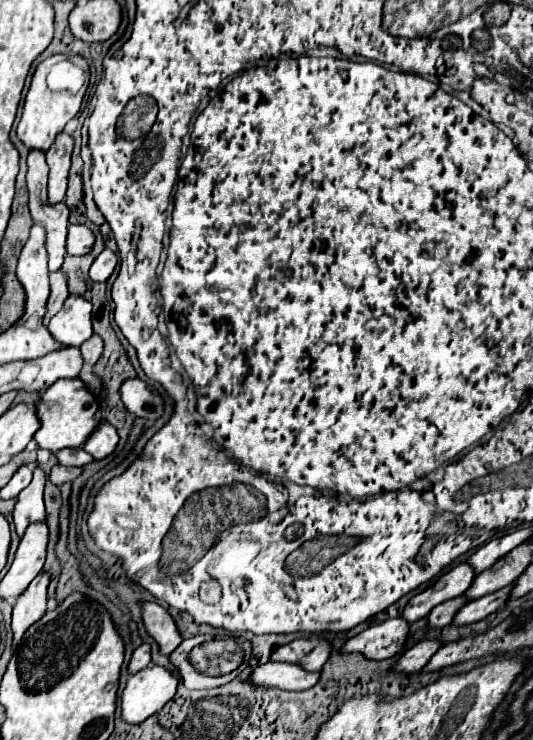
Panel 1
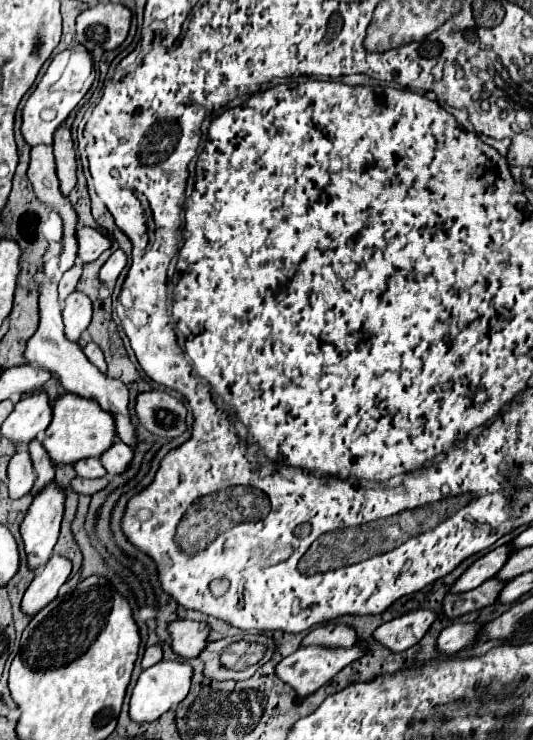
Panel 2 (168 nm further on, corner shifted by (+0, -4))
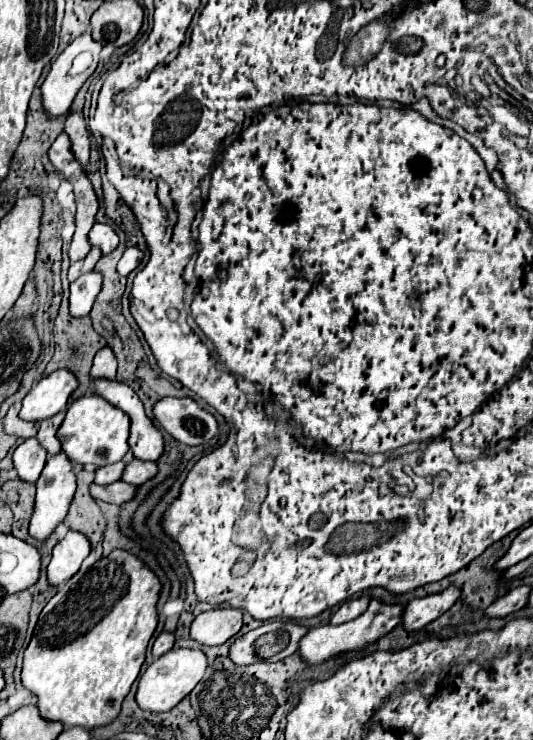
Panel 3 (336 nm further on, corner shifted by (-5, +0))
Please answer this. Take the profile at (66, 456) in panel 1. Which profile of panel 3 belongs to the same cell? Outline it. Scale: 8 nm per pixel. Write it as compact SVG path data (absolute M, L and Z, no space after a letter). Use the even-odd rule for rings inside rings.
M118 461L118 463L106 465L106 467L98 467L98 469L96 469L96 479L94 479L94 481L96 481L98 485L106 485L106 483L118 481L122 469L124 469L124 461Z

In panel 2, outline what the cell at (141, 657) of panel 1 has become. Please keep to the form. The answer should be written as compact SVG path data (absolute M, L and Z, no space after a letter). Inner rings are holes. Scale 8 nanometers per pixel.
M151 645L151 647L147 647L141 665L143 665L143 669L147 669L147 667L155 665L155 663L161 661L161 659L163 659L163 649L161 649L161 645Z

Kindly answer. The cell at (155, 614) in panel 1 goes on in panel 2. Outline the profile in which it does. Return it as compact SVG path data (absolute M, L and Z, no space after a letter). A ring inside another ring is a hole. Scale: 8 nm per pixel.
M173 621L169 625L169 635L173 637L173 651L185 659L199 657L199 653L207 645L209 631L209 625L203 621Z

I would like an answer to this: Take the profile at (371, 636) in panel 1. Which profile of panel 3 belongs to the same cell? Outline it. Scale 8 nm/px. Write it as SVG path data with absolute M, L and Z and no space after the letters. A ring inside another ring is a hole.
M448 587L442 593L436 595L428 595L422 599L414 599L404 607L402 613L402 627L408 633L420 631L424 629L428 623L432 623L434 619L438 619L442 613L446 613L460 597L460 589L456 587Z

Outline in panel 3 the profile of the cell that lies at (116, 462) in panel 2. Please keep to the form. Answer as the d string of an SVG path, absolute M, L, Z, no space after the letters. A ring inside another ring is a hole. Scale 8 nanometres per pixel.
M134 457L132 461L126 463L122 479L126 483L132 483L132 485L142 485L144 481L148 481L154 475L156 475L156 463L154 461L140 461Z

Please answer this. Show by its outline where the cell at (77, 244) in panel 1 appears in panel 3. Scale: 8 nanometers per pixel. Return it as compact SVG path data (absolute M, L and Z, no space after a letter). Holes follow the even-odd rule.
M94 223L94 227L88 233L88 241L94 247L100 247L102 255L108 255L118 247L118 235L110 225L102 225L102 223Z

